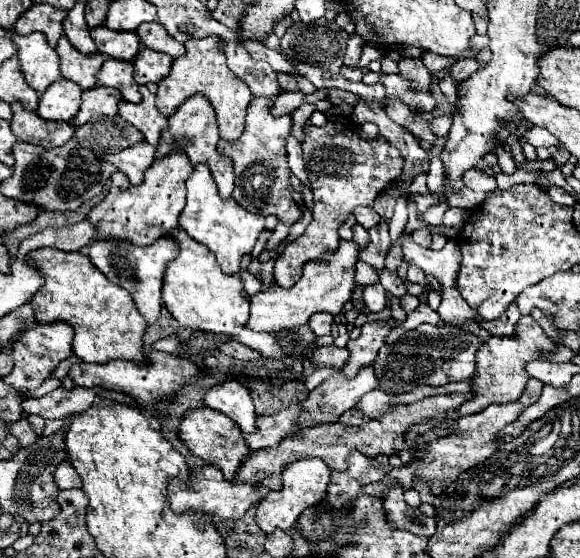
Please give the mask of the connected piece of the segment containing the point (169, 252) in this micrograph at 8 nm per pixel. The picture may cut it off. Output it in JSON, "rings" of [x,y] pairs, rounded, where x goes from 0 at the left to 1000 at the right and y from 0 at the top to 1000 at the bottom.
{"rings":[[[279,421],[272,425],[262,443],[238,443],[228,432],[210,432],[210,428],[169,428],[155,435],[155,464],[159,471],[186,496],[186,504],[214,514],[224,522],[238,557],[248,565],[255,579],[266,579],[276,565],[279,554],[279,511],[283,511],[283,489],[293,468],[303,464],[310,453],[307,432],[300,432],[297,421]]]}

